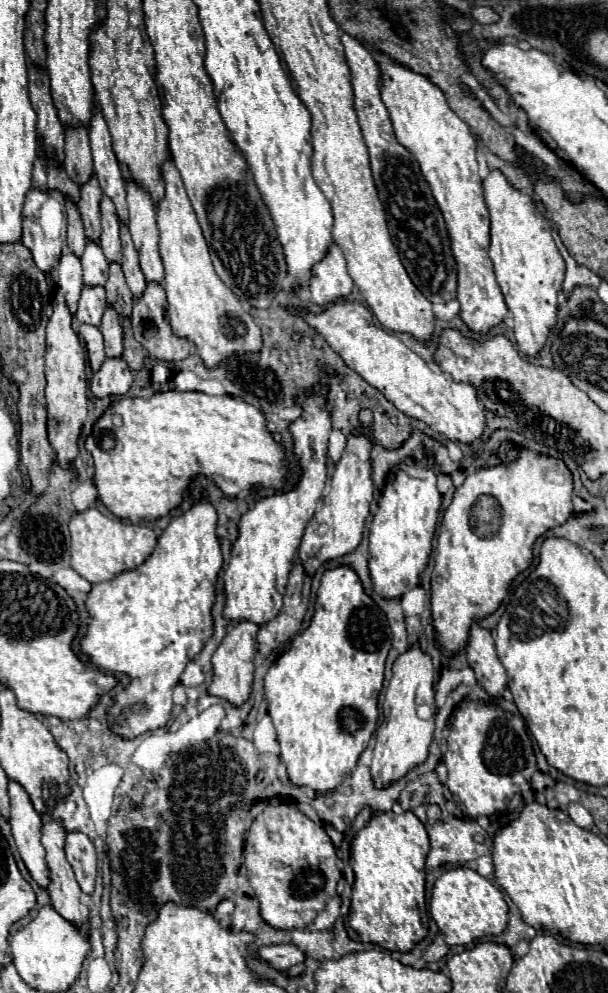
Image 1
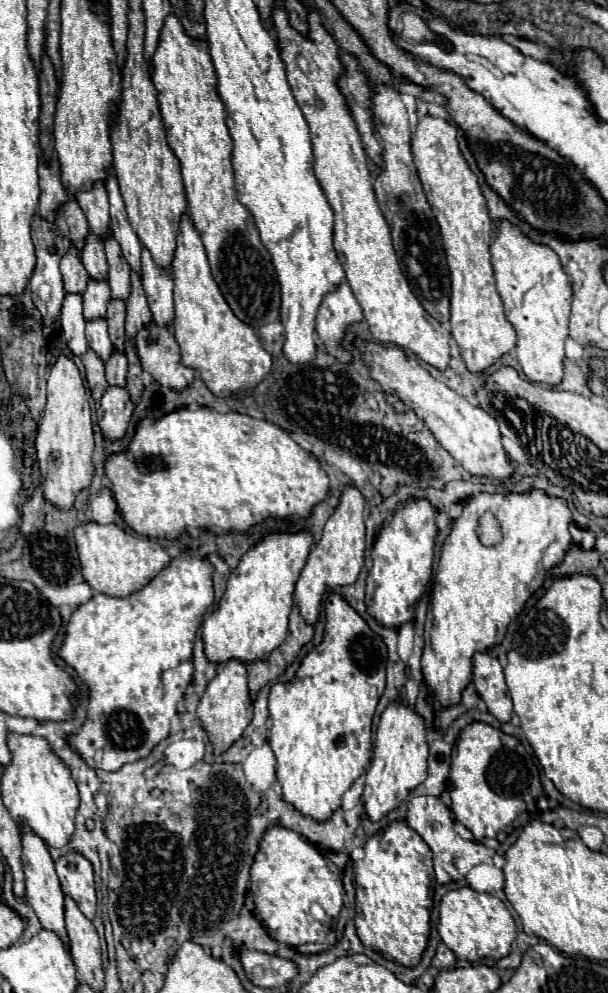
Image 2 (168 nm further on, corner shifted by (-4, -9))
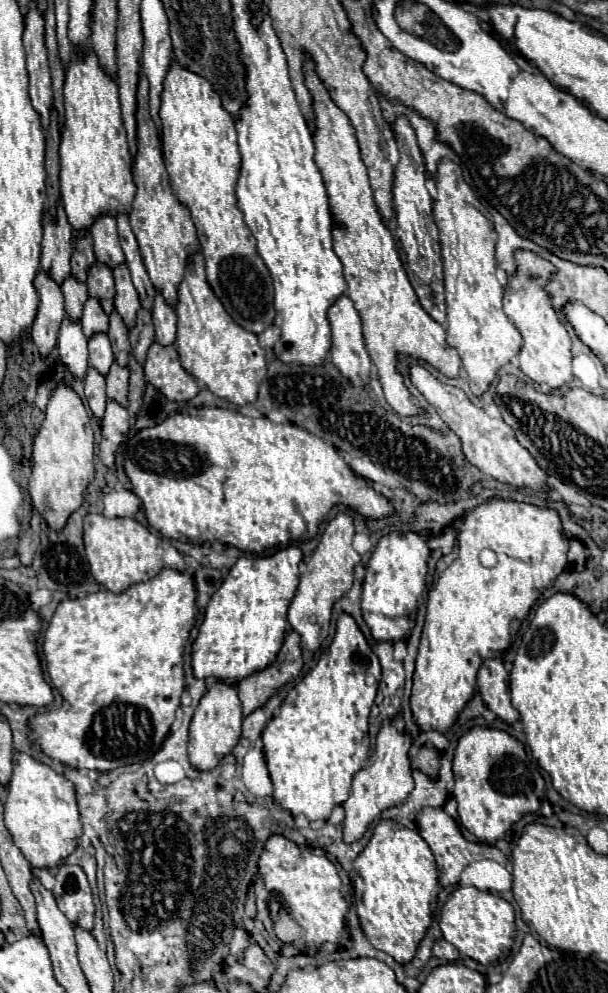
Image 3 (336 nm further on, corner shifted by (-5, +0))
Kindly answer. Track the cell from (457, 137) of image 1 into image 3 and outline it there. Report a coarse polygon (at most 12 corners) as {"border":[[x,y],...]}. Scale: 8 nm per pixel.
{"border":[[437,166],[447,342],[475,396],[521,350],[493,220]]}

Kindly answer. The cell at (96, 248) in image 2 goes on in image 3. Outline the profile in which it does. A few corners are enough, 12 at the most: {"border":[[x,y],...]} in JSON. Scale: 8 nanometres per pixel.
{"border":[[107,264],[89,268],[87,288],[113,310],[113,274]]}

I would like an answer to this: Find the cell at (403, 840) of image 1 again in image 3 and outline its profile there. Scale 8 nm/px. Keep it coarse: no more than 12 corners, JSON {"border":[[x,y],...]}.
{"border":[[381,820],[353,866],[367,940],[411,962],[437,902],[419,832]]}

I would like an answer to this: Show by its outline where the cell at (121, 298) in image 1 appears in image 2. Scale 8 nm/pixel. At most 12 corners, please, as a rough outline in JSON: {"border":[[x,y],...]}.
{"border":[[110,301],[106,323],[114,349],[124,353],[126,303]]}

